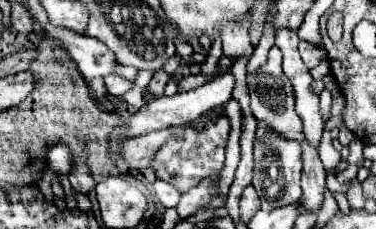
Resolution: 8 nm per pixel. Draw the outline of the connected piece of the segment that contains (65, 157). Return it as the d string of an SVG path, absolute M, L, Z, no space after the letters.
M59 143L49 151L47 155L49 167L62 174L67 174L72 169L72 157L69 149L65 145Z

